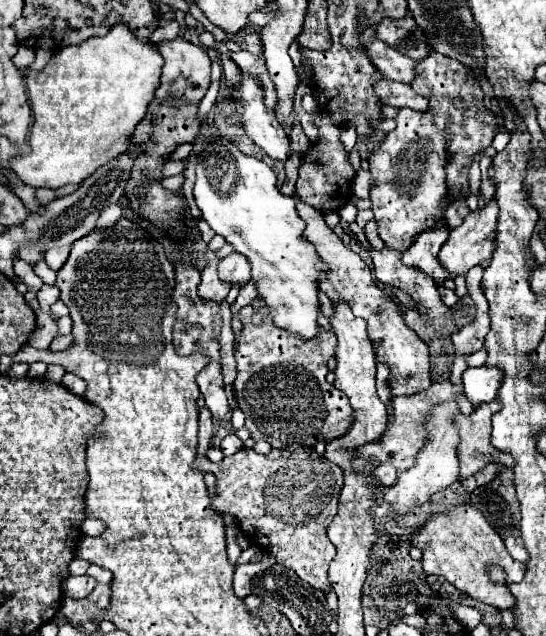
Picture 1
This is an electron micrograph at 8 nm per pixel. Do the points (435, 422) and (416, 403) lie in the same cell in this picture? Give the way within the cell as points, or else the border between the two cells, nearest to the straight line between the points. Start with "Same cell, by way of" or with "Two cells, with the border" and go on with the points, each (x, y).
Two cells, with the border (407, 469), (414, 464), (414, 453), (417, 453), (418, 449), (422, 448), (422, 423), (423, 418), (426, 417), (427, 410), (440, 401), (455, 401)

